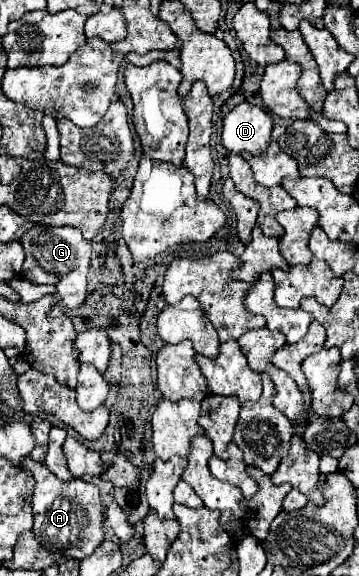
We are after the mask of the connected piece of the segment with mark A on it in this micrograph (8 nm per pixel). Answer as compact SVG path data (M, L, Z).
M29 456L21 462L27 470L33 472L35 478L35 492L33 492L33 534L41 542L43 548L49 552L67 554L73 560L87 558L105 538L105 516L103 504L99 498L99 488L91 482L73 478L71 482L59 482L55 474L49 474L43 462L35 462Z

